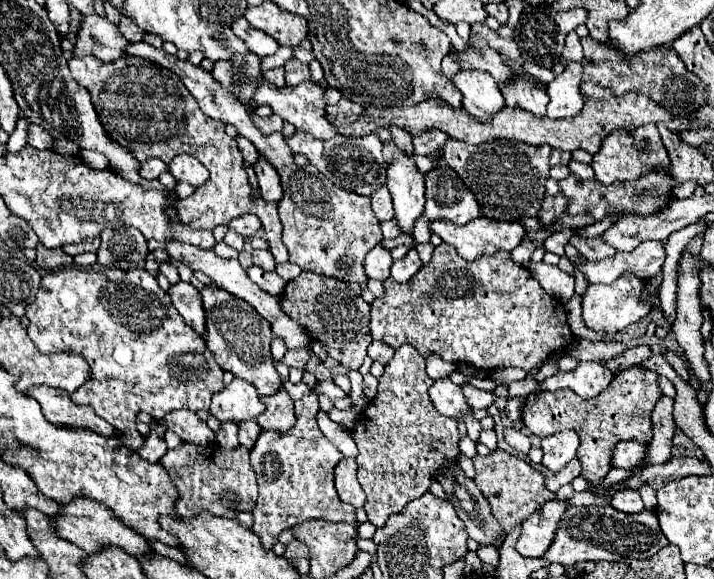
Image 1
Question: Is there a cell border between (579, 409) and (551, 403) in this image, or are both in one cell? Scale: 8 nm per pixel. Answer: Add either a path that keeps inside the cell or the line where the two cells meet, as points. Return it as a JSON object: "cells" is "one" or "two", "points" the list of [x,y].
{"cells":"one","points":[[566,403]]}

